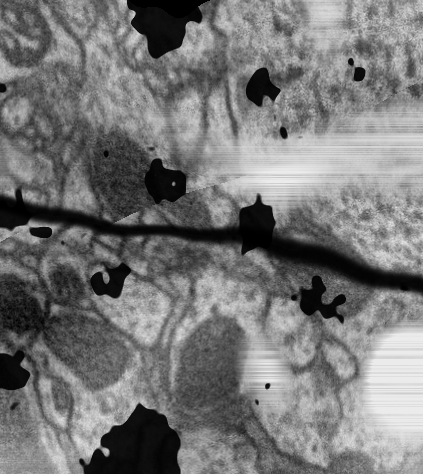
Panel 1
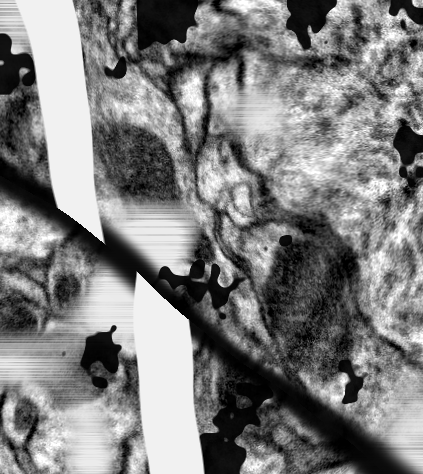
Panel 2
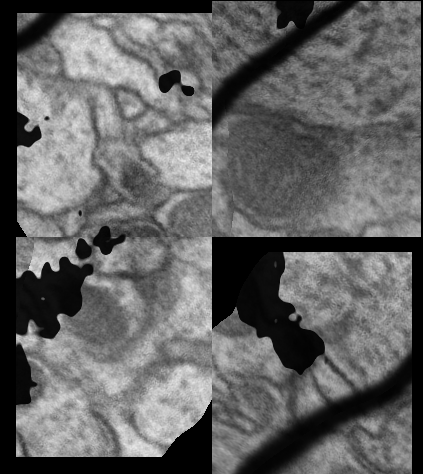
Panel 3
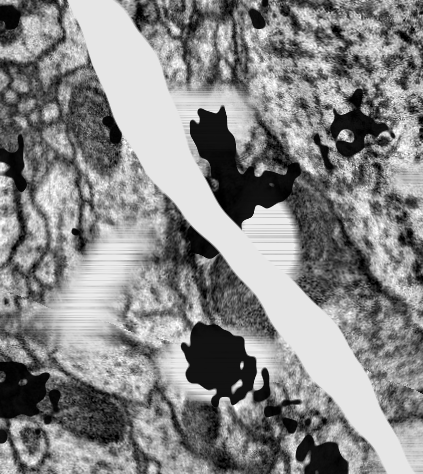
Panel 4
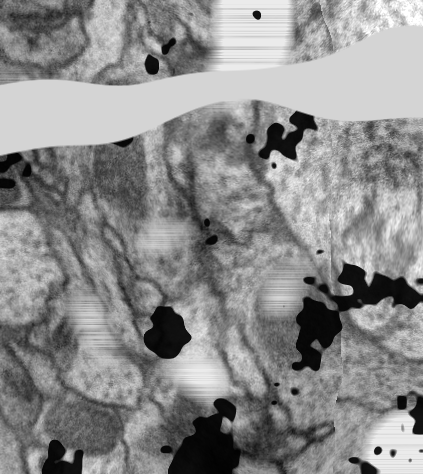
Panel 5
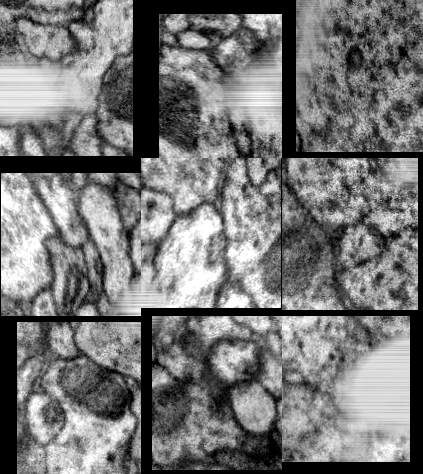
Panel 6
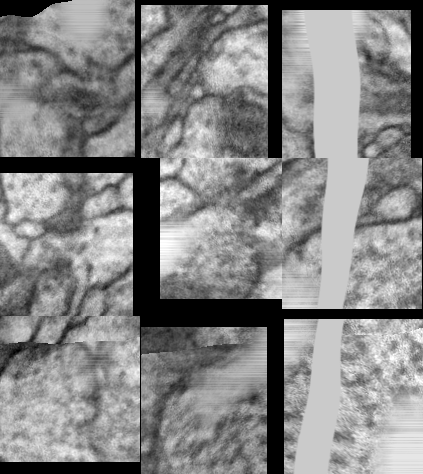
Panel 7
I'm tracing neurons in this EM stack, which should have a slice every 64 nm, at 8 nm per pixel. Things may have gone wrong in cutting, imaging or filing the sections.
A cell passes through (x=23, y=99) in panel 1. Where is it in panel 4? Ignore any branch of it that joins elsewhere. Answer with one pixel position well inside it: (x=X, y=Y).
(x=0, y=78)

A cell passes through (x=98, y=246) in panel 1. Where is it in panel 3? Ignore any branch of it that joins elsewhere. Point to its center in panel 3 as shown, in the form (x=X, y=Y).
(x=151, y=120)

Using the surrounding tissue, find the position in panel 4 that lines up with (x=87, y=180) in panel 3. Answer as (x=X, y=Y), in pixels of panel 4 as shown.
(x=2, y=300)

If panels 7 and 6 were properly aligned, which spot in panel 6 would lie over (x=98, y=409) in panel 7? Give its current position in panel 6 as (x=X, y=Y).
(x=327, y=389)

